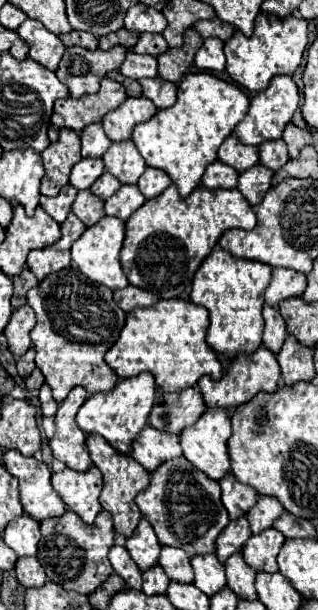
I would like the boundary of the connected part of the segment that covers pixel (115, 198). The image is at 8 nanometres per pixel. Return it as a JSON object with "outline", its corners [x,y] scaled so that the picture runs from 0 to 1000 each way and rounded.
{"outline":[[[384,303],[327,336],[333,352],[365,352],[371,359],[396,362],[447,333],[453,320],[440,320],[440,310],[428,303]]]}

